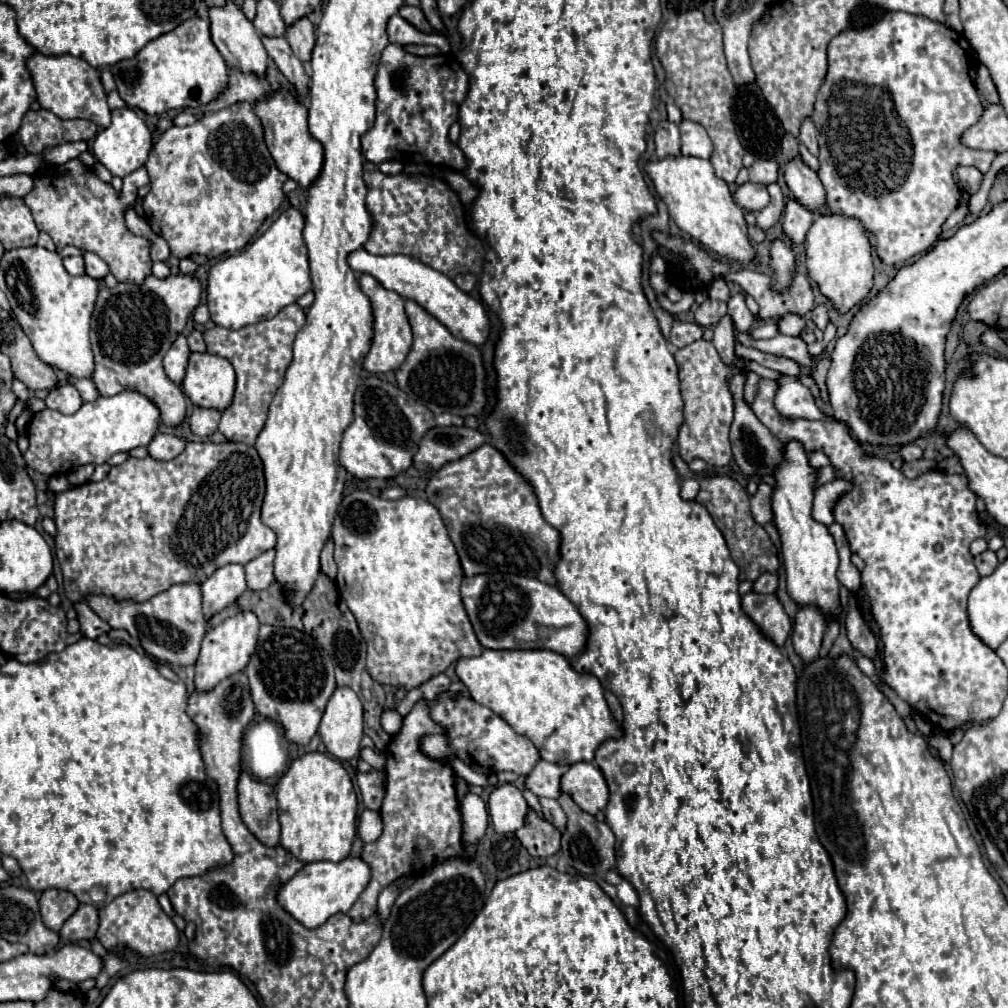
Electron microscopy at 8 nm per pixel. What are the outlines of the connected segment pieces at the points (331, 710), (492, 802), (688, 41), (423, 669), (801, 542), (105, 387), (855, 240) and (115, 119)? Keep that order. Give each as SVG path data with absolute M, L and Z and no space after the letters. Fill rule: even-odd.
M341 686L333 692L319 724L319 736L325 742L327 750L339 760L351 760L359 754L359 742L363 738L363 706L351 688Z
M497 784L489 794L487 812L495 832L509 834L523 826L527 814L527 802L521 796L521 790L515 788L513 784Z
M701 10L683 12L671 20L667 20L655 40L657 58L665 70L665 88L673 102L681 108L683 118L699 122L711 142L713 156L709 158L715 174L723 178L727 184L733 184L737 172L743 168L742 158L745 148L741 146L732 117L732 107L737 91L732 76L729 76L726 57L723 49L723 34L717 22L707 22ZM669 56L669 68L667 68Z
M357 490L351 492L343 498L337 518L333 522L333 540L335 540L335 564L337 564L337 586L341 590L341 596L345 598L345 602L349 602L349 610L353 612L353 616L357 618L359 630L367 642L367 670L373 676L373 680L377 680L379 684L391 684L391 686L405 686L407 690L413 690L415 686L427 682L429 678L437 676L439 672L445 672L451 664L455 664L459 658L467 658L467 656L481 656L483 648L471 628L471 622L467 618L467 612L463 608L461 596L459 596L459 586L463 580L463 572L461 572L461 562L457 560L457 550L453 548L453 542L449 540L447 528L441 520L441 514L437 512L437 508L421 498L411 498L405 496L401 500L385 500L385 498L377 498L367 490Z
M789 440L783 444L783 456L785 460L781 460L781 464L777 464L777 472L773 472L775 488L771 494L771 510L773 510L773 524L781 538L781 556L789 596L801 606L803 604L819 606L825 616L837 614L839 580L835 572L839 566L839 558L835 542L827 526L815 522L811 516L819 470L809 464L809 452L805 452L803 444L797 440Z
M149 274L143 284L129 284L119 282L115 288L101 288L97 294L95 310L91 314L91 350L95 356L95 370L91 380L95 382L101 396L115 396L121 390L139 390L141 394L149 396L161 410L161 420L169 426L179 426L187 412L187 398L183 390L173 384L165 370L163 370L163 356L175 342L175 338L181 334L181 330L187 324L189 314L199 306L201 302L201 282L193 276L185 274L171 274L167 278L155 278Z
M833 210L817 214L813 226L807 232L805 250L809 276L819 284L819 290L833 302L839 312L847 312L867 296L873 282L873 256L869 236L865 228L861 228L861 220L841 216L841 212Z
M123 108L123 110L113 110L111 112L111 126L103 128L97 138L93 140L91 152L95 154L95 158L113 174L113 176L127 176L131 172L135 172L137 168L141 168L147 162L147 156L151 152L151 132L145 126L145 122L131 110L131 108Z

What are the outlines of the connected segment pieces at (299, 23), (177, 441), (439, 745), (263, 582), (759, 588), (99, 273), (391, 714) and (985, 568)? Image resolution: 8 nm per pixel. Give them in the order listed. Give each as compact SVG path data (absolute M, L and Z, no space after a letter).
M309 18L295 20L291 26L287 26L285 40L289 42L293 54L301 60L307 62L311 58L313 46L315 46L315 28Z
M157 434L149 444L149 454L155 460L173 460L185 450L187 440L173 434Z
M427 734L427 736L423 736L421 750L429 758L435 758L435 760L449 760L449 758L453 758L453 752L449 750L447 738L441 736L441 734Z
M273 550L263 552L261 556L253 558L245 564L247 574L247 588L263 590L273 582Z
M761 574L755 582L753 582L753 592L757 594L773 594L777 590L777 574Z
M83 252L83 258L85 258L85 272L95 278L95 280L101 280L109 274L109 266L93 252Z
M385 710L385 712L383 712L383 716L381 716L381 726L383 726L383 730L385 730L387 734L395 736L395 734L401 730L401 724L403 724L403 720L401 720L401 716L399 716L397 710Z
M985 550L983 554L979 554L975 558L975 566L977 566L977 570L979 570L981 576L991 574L997 568L997 564L999 564L999 560L997 560L997 554L993 550Z

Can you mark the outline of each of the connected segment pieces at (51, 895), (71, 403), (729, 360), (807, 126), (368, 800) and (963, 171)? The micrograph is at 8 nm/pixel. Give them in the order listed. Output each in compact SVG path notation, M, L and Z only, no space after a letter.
M49 888L41 894L39 898L39 906L41 906L41 916L43 916L43 924L49 930L59 930L63 926L65 920L69 920L69 916L73 916L73 912L79 908L77 898L67 892L67 890L59 890L59 888Z
M71 384L67 386L59 386L55 390L49 392L49 396L45 398L45 404L51 408L51 410L59 410L63 414L73 414L81 408L83 404L83 398L79 394L79 390Z
M725 314L725 316L717 322L717 326L715 326L713 332L715 332L713 346L717 348L721 360L723 360L725 364L733 366L737 354L735 354L735 350L733 350L733 346L735 346L735 328L733 328L733 320L731 320L731 316Z
M807 116L807 118L801 122L799 142L803 142L803 144L807 146L807 150L817 156L817 152L819 152L819 148L817 148L817 128L815 128L811 116Z
M371 770L367 774L357 774L357 784L361 788L363 804L369 810L379 810L381 800L385 800L385 774Z
M957 166L955 172L953 172L957 184L967 190L969 194L977 192L979 190L979 184L981 184L981 178L983 174L977 170L977 168L971 168L971 166Z

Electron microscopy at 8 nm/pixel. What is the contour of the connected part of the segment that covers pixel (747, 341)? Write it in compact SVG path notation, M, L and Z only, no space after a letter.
M741 332L737 336L737 342L745 344L745 346L753 346L761 352L769 352L769 354L775 354L775 356L795 360L797 364L801 364L801 374L805 374L805 376L813 374L813 358L807 352L807 344L801 338L791 338L791 336L785 336L785 334L777 334L771 340L751 340L745 332Z

